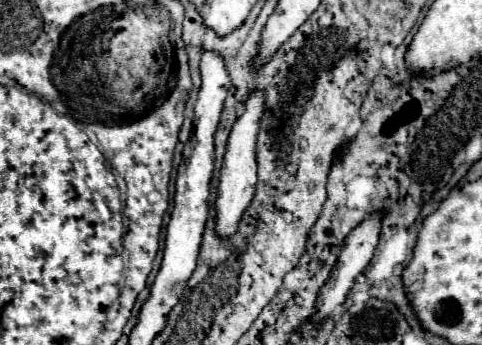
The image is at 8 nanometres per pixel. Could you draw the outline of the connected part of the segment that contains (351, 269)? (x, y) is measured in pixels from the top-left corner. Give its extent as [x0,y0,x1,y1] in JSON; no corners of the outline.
[315,211,383,323]

